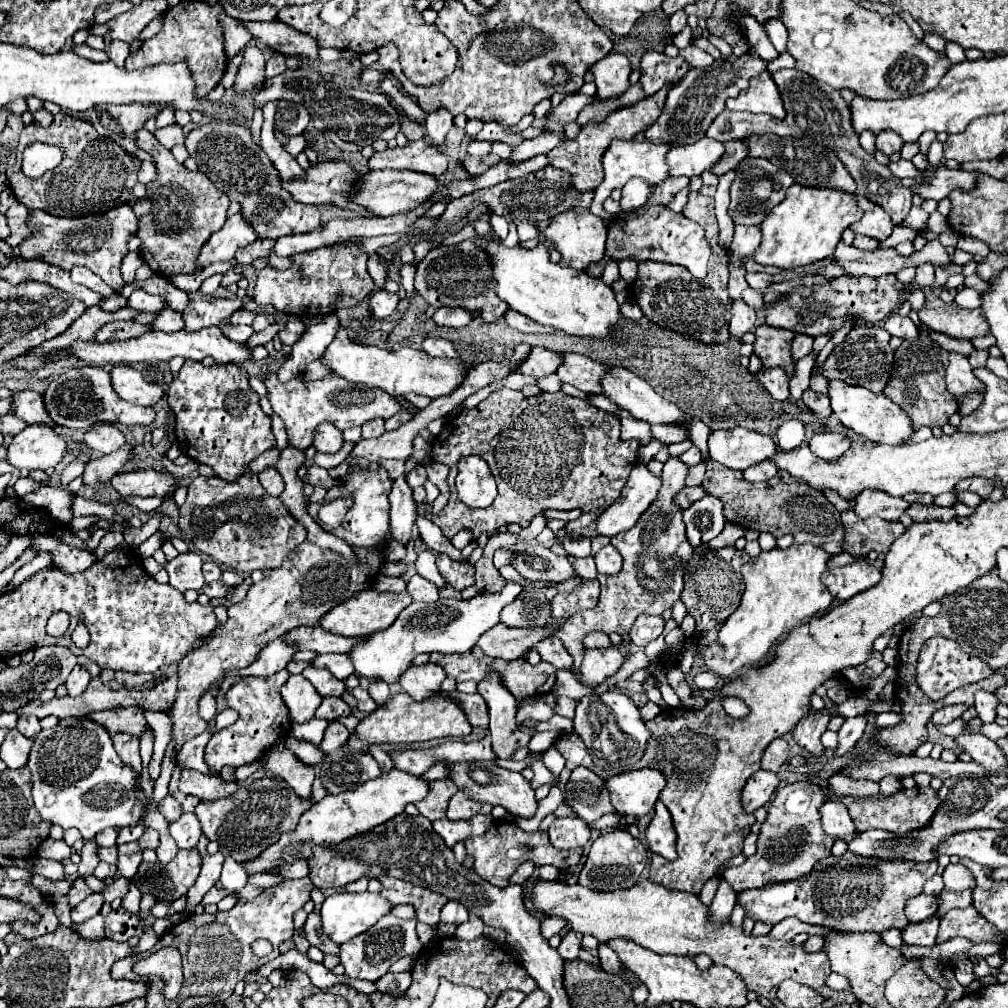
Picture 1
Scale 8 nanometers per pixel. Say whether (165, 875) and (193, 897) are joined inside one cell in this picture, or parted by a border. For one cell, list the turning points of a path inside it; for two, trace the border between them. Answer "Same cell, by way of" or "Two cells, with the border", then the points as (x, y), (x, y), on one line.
Two cells, with the border (185, 896), (190, 886), (193, 886), (198, 879), (198, 874), (202, 867), (201, 854), (197, 848)

